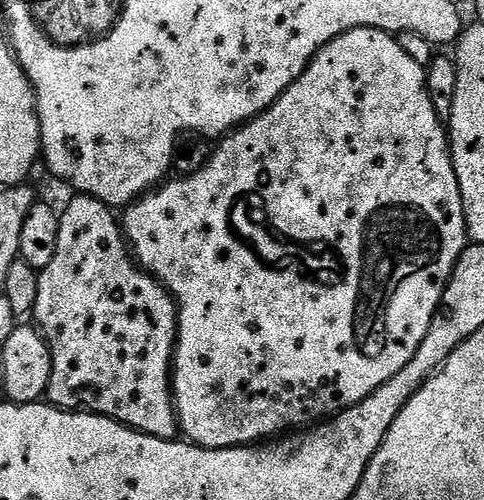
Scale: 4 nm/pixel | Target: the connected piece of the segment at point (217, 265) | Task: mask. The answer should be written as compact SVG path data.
M353 29L332 39L310 60L310 66L304 71L304 75L300 75L300 79L296 79L296 83L292 83L292 87L288 87L288 91L284 91L282 98L272 108L265 109L260 116L253 117L245 125L235 129L233 133L221 138L202 168L189 175L178 175L175 181L167 180L161 187L139 197L133 205L125 210L125 213L124 236L133 252L134 260L173 295L174 304L178 306L178 344L174 346L172 366L174 408L178 410L178 423L185 440L205 449L235 449L238 445L262 443L267 439L277 438L287 431L313 426L323 419L333 417L335 413L340 413L342 410L368 399L368 395L372 395L372 391L376 391L376 387L388 383L388 379L392 379L392 375L396 375L396 371L404 371L404 367L408 367L412 355L416 355L416 347L420 347L420 343L424 343L424 335L428 335L432 319L442 305L446 284L449 283L450 276L454 274L454 268L460 255L468 248L464 203L460 195L460 183L456 179L454 161L450 158L448 129L443 118L438 117L432 107L432 99L428 95L426 86L426 70L423 65L416 63L416 59L412 59L412 55L408 55L408 51L404 51L404 47L400 47L397 36L386 33L383 29Z

